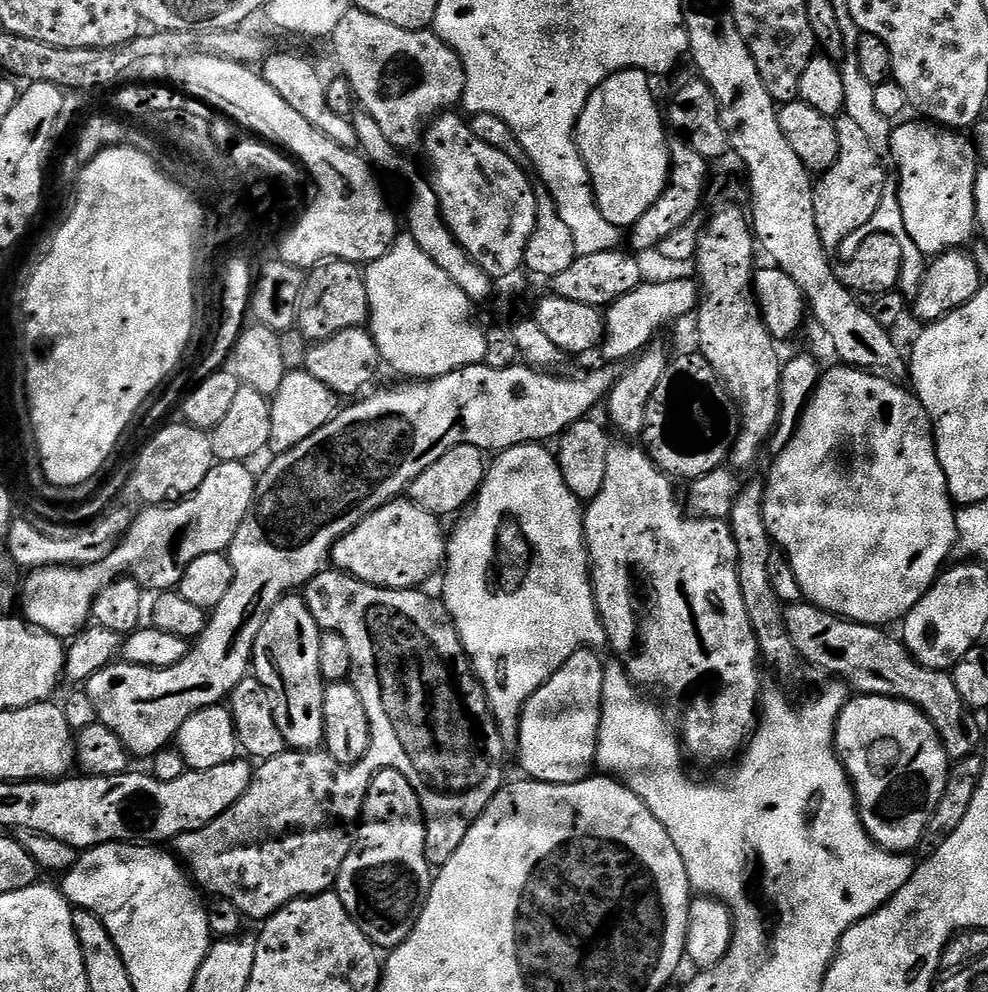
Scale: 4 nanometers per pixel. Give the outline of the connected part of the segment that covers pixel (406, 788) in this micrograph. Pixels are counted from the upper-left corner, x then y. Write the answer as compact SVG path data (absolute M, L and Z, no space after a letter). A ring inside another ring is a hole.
M381 768L372 777L368 793L364 796L362 815L354 832L352 849L350 854L346 854L346 862L342 862L334 885L338 898L342 898L342 906L346 906L346 914L358 922L358 930L362 930L362 934L366 934L366 938L370 938L377 949L391 950L404 944L418 922L434 879L434 868L429 864L425 850L424 811L418 802L414 786L410 786L410 782L406 782L398 770Z

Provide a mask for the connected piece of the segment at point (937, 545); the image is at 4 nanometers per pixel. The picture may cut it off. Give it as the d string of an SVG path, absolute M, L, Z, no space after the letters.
M835 366L823 373L816 383L816 390L808 400L808 405L796 425L796 432L788 439L785 448L775 453L776 461L768 472L764 484L764 521L768 535L772 537L775 547L788 557L798 578L803 599L816 604L822 610L843 616L845 620L857 620L860 624L888 626L891 620L903 621L908 611L914 607L925 594L931 590L945 567L944 559L957 547L956 513L954 501L948 492L946 474L939 465L932 432L931 418L926 410L907 387L899 388L895 379L884 374L877 374L862 368Z

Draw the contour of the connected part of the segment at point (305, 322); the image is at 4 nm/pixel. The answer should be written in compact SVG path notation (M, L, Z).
M325 260L307 273L296 315L296 327L310 342L325 340L342 330L363 328L369 323L364 273L348 260Z

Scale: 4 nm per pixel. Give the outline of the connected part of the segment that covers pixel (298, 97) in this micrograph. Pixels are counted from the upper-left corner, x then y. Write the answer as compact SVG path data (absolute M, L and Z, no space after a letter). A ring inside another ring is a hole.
M269 51L262 61L262 75L264 81L275 90L277 94L282 94L282 98L288 105L298 110L314 130L326 134L326 138L333 140L338 146L355 149L357 147L354 126L351 120L341 118L339 114L334 114L330 110L330 105L326 102L326 80L316 73L316 68L304 56L295 56L292 52L272 52Z

